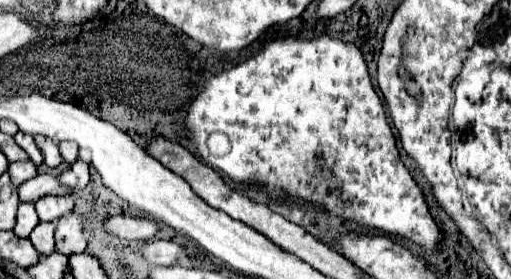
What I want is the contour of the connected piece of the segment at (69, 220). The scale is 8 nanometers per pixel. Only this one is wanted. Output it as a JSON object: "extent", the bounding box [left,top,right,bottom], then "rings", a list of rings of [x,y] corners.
{"extent":[54,213,86,257],"rings":[[[76,213],[60,217],[56,223],[54,239],[56,239],[56,251],[66,257],[70,257],[74,253],[84,253],[86,233],[82,227],[82,217]]]}

